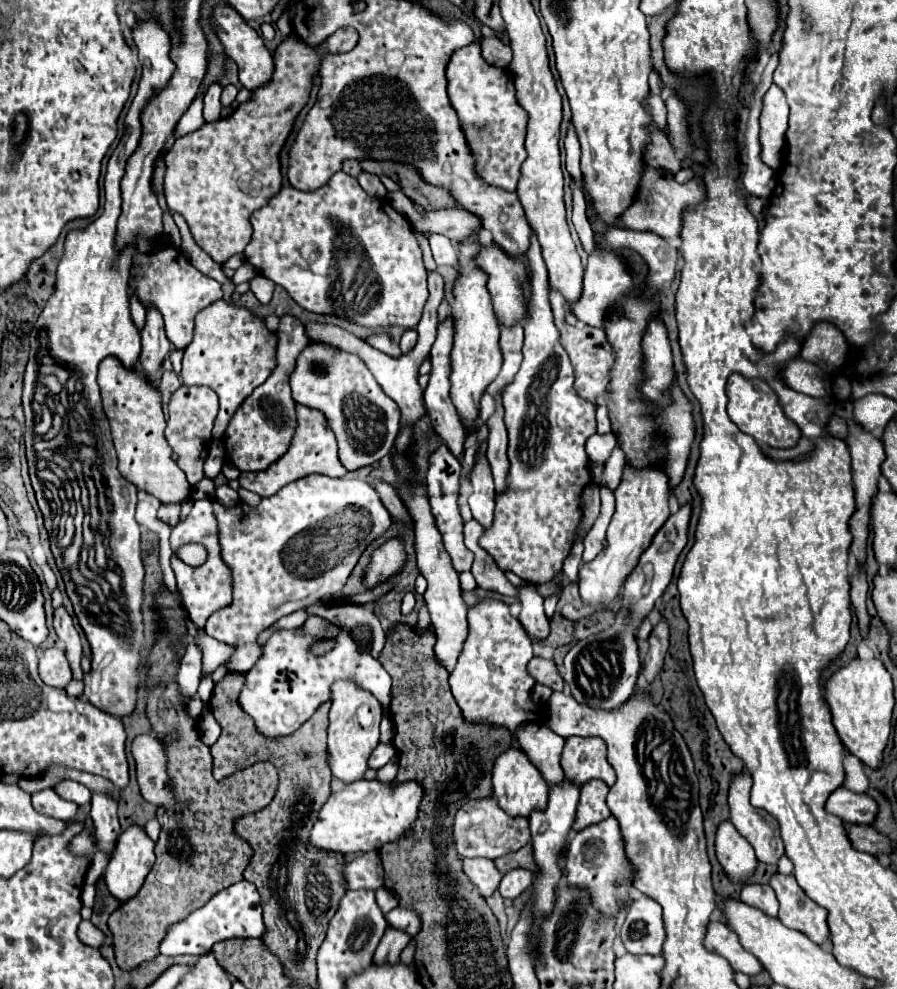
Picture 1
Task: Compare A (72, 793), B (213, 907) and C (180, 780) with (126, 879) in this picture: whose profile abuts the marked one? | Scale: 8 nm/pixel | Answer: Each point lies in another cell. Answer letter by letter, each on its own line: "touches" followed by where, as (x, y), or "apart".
A: apart
B: apart
C: touches (145, 876)

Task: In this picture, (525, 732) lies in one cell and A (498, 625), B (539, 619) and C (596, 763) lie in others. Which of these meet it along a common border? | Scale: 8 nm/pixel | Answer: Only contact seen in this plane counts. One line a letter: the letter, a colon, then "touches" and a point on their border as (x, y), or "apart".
A: touches (527, 721)
B: apart
C: touches (560, 759)

